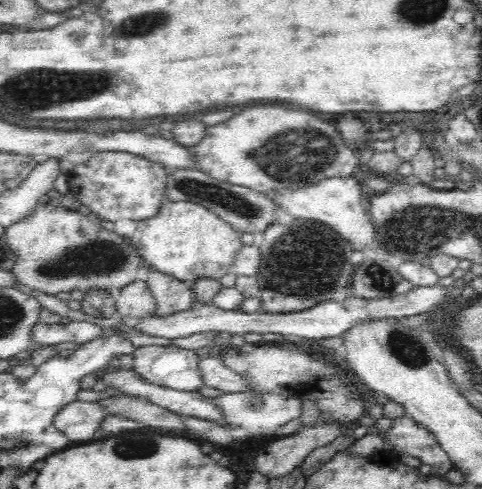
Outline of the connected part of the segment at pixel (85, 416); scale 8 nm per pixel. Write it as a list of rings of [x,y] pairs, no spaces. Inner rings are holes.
[[[71,401],[61,406],[53,419],[57,431],[65,434],[69,441],[91,441],[99,429],[99,423],[106,416],[97,402]]]

